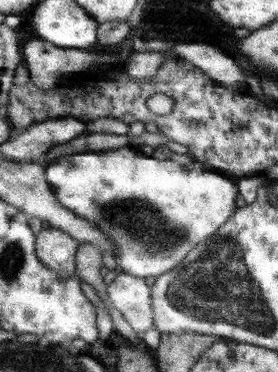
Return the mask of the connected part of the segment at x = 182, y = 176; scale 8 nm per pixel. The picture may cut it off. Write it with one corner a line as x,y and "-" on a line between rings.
121,147
60,156
46,170
47,181
61,204
91,222
93,227
99,227
109,242
113,242
118,271
142,279
158,277
177,268
197,245
211,238
236,212
237,186
219,173
207,172
203,163
195,160
185,168
172,159
153,160
141,154
139,148

